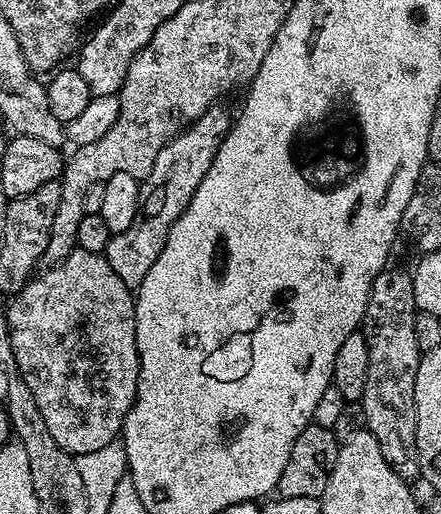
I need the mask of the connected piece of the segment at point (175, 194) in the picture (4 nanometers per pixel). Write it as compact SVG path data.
M222 104L214 105L192 125L181 130L172 141L165 143L165 147L161 147L153 163L153 171L140 180L137 215L133 215L133 223L127 230L111 234L105 254L107 262L113 271L117 271L121 283L132 291L138 290L145 275L149 275L149 267L157 263L165 247L165 239L169 239L169 231L173 231L173 223L181 219L185 207L189 207L193 199L193 191L201 187L205 171L213 167L213 159L227 138L233 120L232 114L227 114L223 108Z

